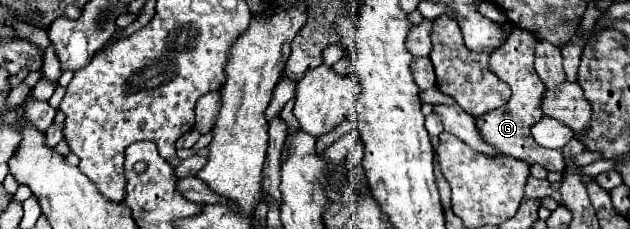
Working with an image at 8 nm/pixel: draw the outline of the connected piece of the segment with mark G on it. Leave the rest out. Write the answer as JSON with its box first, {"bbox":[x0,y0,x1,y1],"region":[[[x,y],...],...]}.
{"bbox":[478,26,562,172],"region":[[[514,26],[506,40],[506,46],[500,46],[490,56],[490,70],[512,88],[512,96],[504,106],[484,114],[478,120],[478,130],[482,136],[486,136],[486,142],[490,142],[504,156],[512,156],[528,164],[540,164],[550,172],[562,172],[562,152],[546,150],[538,146],[530,134],[530,128],[544,116],[542,114],[542,94],[544,94],[542,80],[534,70],[534,40],[536,38],[532,32]]]}

